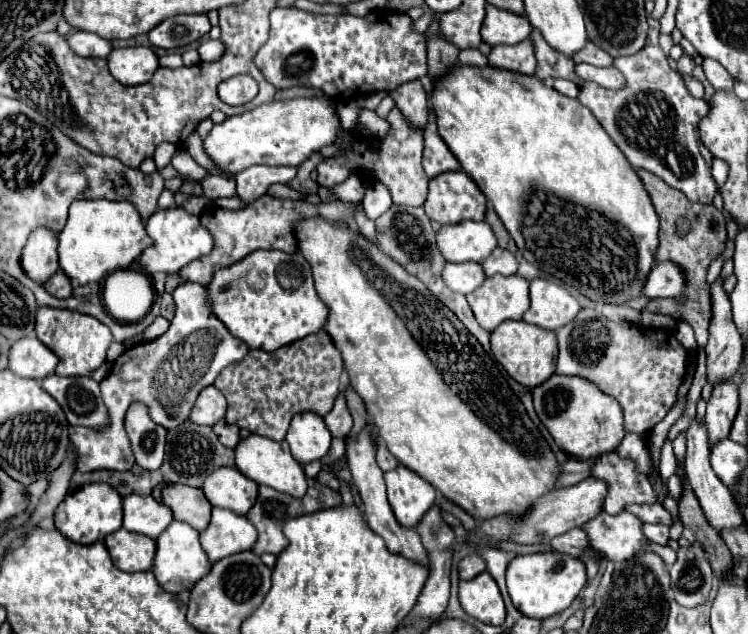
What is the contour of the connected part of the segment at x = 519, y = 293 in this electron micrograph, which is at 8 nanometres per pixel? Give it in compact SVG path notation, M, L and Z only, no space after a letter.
M520 275L488 277L466 297L476 321L486 331L494 331L506 319L522 319L530 307L528 281Z

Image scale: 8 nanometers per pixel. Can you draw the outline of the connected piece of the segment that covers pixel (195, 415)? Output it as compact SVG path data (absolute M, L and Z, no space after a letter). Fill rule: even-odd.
M212 385L212 387L206 387L204 391L200 391L200 395L192 407L190 421L198 423L198 425L214 425L216 421L220 421L224 417L224 413L226 413L226 399Z

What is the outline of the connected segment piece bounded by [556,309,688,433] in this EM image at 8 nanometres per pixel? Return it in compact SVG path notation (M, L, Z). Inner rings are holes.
M582 309L572 323L556 331L556 337L560 347L556 371L560 375L586 377L612 395L622 405L628 433L650 431L676 403L678 387L686 375L688 351L674 333L648 327L620 327L596 309Z

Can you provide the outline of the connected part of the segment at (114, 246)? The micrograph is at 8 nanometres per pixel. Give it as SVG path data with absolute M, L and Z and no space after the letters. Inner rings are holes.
M74 201L66 227L58 235L60 269L76 279L80 285L102 281L116 269L126 269L140 253L150 247L152 241L146 235L144 221L136 207L128 201Z

